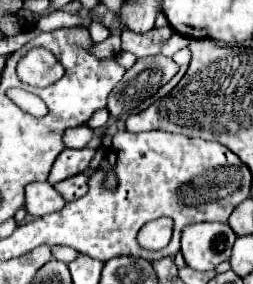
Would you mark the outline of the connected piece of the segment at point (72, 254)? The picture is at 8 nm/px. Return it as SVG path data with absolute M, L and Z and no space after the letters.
M54 246L52 248L52 254L54 254L54 258L56 260L60 260L60 262L72 262L72 258L76 258L78 256L78 252L76 250L72 250L72 248L66 248L66 246Z

